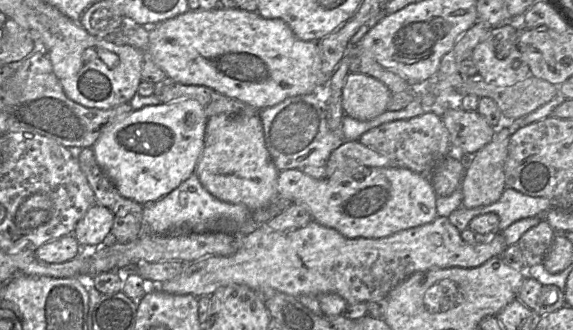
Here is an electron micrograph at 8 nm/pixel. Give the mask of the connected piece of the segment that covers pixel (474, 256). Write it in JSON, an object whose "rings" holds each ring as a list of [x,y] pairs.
{"rings":[[[437,216],[435,220],[430,223],[401,230],[393,235],[384,238],[347,238],[339,233],[337,230],[333,228],[329,228],[319,224],[318,222],[311,220],[307,223],[304,227],[299,229],[293,229],[286,232],[277,232],[273,230],[267,229],[267,227],[259,227],[254,232],[246,235],[246,236],[239,236],[238,238],[238,248],[237,250],[228,256],[207,256],[202,259],[190,262],[190,264],[185,265],[185,269],[182,271],[180,275],[177,277],[162,282],[156,283],[156,289],[161,290],[163,292],[174,294],[174,295],[186,295],[191,294],[196,297],[200,296],[211,296],[219,287],[227,286],[230,284],[240,284],[247,286],[248,288],[259,292],[260,294],[264,293],[273,293],[273,292],[282,292],[291,296],[299,297],[300,295],[311,295],[311,296],[319,296],[321,294],[326,293],[335,293],[340,295],[347,304],[356,304],[356,303],[366,303],[369,301],[378,301],[387,297],[392,289],[406,280],[409,276],[417,272],[423,272],[430,269],[444,269],[444,268],[452,268],[452,267],[460,267],[460,268],[475,268],[478,267],[489,259],[493,257],[501,257],[501,254],[507,248],[505,239],[502,235],[502,232],[495,233],[492,235],[491,240],[485,244],[479,245],[471,245],[466,243],[462,237],[461,232],[450,223],[448,217]]]}

